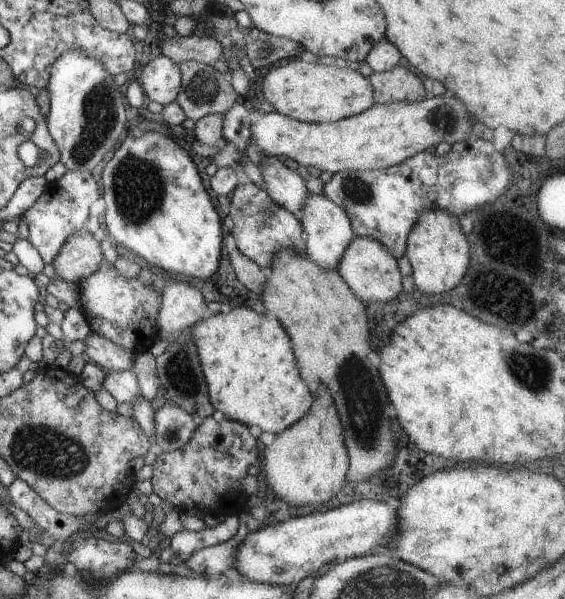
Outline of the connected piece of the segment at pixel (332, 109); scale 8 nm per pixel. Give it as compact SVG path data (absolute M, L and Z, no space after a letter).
M301 59L272 68L262 82L263 96L276 108L276 112L307 123L334 122L360 114L375 105L374 91L369 77L350 67L339 69Z

